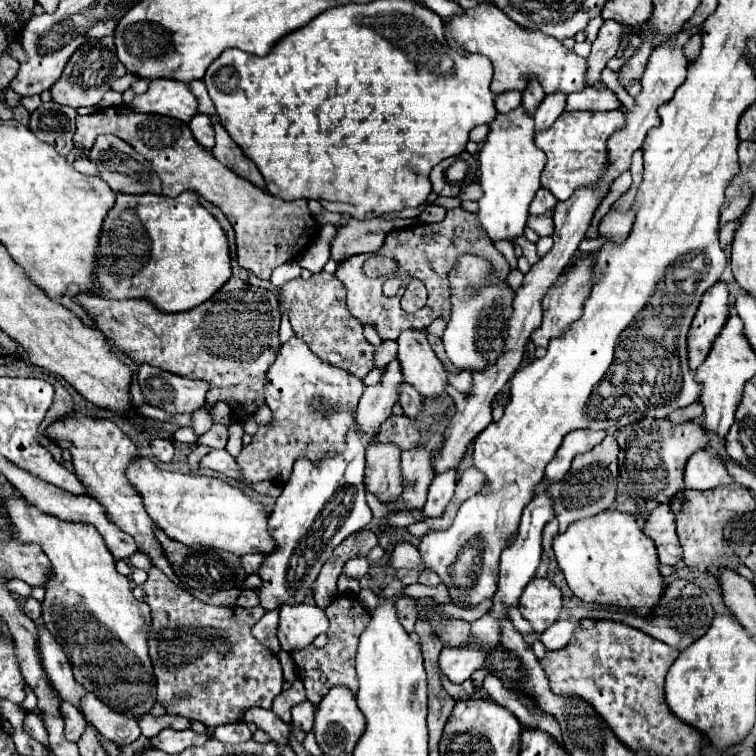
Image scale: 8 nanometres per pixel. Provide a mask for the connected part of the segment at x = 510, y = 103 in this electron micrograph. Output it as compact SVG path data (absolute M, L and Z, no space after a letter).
M502 92L502 96L496 96L496 110L500 114L506 114L522 104L522 94L520 92Z

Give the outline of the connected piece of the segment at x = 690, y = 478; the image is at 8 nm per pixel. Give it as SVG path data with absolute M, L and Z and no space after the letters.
M700 450L688 460L684 470L684 482L686 482L686 488L710 490L718 486L730 486L734 478L728 474L720 456Z

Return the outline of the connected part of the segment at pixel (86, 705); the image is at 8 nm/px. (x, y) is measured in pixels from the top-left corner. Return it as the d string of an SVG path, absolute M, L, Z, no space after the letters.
M90 692L82 698L82 712L86 720L108 740L126 746L136 740L136 720L114 712Z

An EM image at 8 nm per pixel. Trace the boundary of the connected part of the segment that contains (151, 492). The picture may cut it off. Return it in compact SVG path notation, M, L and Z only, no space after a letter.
M136 458L130 462L126 478L144 498L144 508L154 524L160 526L166 536L186 546L204 544L236 556L250 552L270 554L276 550L276 542L268 534L268 514L262 510L262 504L218 478L160 470L148 458Z

